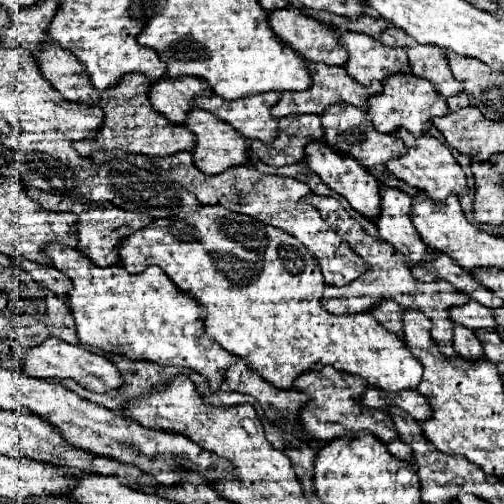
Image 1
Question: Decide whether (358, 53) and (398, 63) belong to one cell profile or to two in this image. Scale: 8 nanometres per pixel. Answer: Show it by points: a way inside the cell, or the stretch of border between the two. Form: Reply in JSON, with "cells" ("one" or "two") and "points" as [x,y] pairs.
{"cells":"one","points":[[358,55],[379,60]]}

